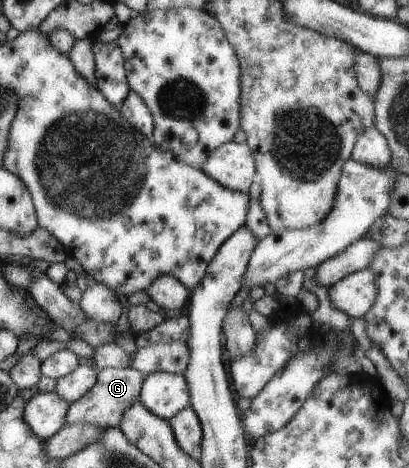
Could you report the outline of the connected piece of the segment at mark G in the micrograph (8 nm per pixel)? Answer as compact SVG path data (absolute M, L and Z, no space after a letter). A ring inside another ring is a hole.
M105 367L99 369L93 387L67 407L65 425L73 425L75 421L83 421L87 425L95 425L95 427L103 427L103 429L118 428L123 411L129 409L135 401L138 401L141 383L145 376L146 374L143 372L129 367Z

